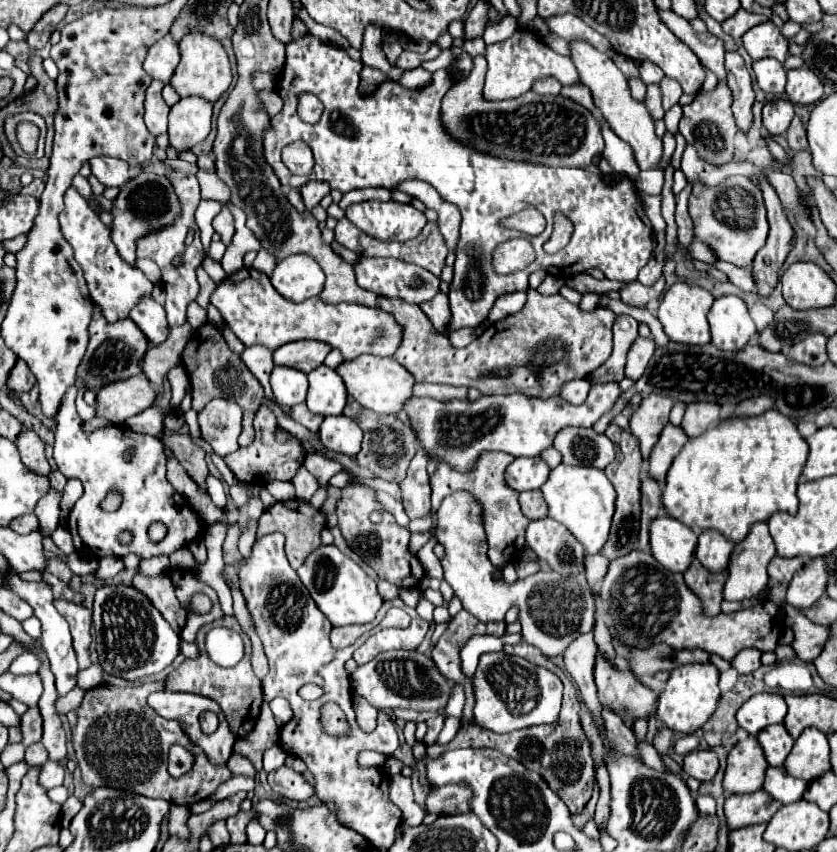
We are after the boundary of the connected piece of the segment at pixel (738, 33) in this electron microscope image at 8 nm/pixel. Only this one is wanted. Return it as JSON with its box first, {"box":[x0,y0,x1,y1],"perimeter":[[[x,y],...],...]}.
{"box":[721,9,767,41],"perimeter":[[[739,9],[733,17],[729,17],[727,21],[723,21],[721,27],[723,27],[723,31],[727,35],[731,35],[735,41],[739,41],[745,31],[749,31],[751,27],[755,27],[755,25],[759,25],[763,21],[767,21],[765,15],[755,15],[755,13],[749,13],[745,9]]]}

